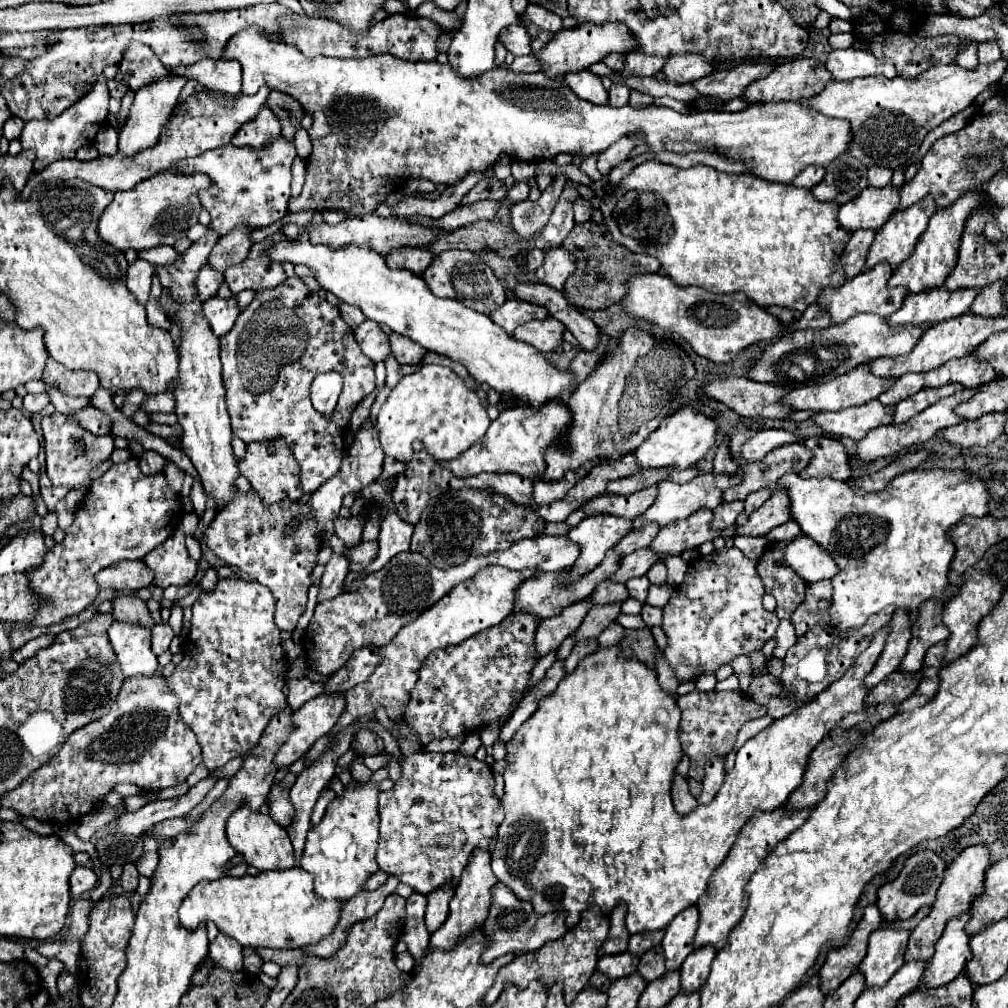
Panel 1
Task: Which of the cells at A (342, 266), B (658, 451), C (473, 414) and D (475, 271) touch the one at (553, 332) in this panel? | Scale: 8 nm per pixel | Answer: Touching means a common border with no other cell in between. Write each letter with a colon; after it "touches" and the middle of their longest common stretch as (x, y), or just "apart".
A: touches (528, 343)
B: apart
C: apart
D: apart

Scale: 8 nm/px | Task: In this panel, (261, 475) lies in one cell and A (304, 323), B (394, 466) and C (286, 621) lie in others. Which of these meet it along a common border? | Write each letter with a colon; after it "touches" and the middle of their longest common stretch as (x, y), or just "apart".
A: touches (289, 452)
B: apart
C: touches (272, 504)

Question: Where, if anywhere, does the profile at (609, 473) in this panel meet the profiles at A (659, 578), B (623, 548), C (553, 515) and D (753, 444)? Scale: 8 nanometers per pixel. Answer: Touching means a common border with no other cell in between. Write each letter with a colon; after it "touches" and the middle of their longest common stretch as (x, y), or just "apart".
A: apart
B: apart
C: touches (570, 502)
D: apart

